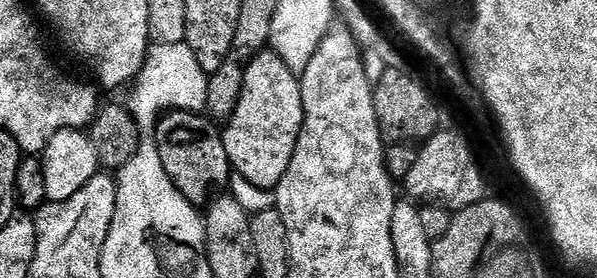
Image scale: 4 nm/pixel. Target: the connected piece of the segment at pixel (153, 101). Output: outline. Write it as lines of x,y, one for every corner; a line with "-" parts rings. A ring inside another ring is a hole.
187,42
153,44
146,53
142,71
132,84
128,110
143,132
153,132
167,111
201,112
208,97
208,74

